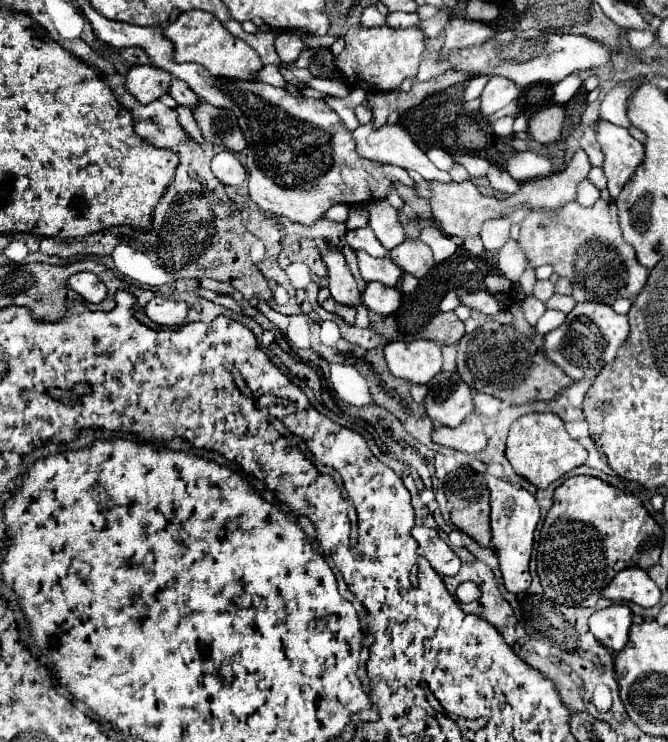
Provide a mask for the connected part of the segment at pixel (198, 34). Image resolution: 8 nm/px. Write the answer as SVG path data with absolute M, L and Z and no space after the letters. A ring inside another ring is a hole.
M192 10L192 12L180 14L176 22L164 26L164 36L174 44L176 62L198 62L212 76L252 80L252 74L262 68L258 54L246 42L234 38L210 12L204 12L204 10Z

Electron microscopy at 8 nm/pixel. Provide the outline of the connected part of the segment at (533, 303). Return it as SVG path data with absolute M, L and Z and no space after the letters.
M528 296L522 304L522 310L524 310L524 318L530 322L530 326L536 326L538 318L546 312L546 304L536 300L534 296Z

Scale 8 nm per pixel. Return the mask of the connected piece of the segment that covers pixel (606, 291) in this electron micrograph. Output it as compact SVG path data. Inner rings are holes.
M600 198L590 208L570 202L562 212L532 210L520 224L518 246L534 268L550 264L558 276L568 278L576 302L614 304L616 298L634 298L648 278L648 270L634 256L634 248L622 238L614 200Z

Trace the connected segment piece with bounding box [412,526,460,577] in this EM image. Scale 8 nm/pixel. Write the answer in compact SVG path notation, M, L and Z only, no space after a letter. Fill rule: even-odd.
M414 526L412 536L418 542L418 554L424 556L441 577L454 576L458 573L460 558L448 548L448 544L440 538L438 532Z

